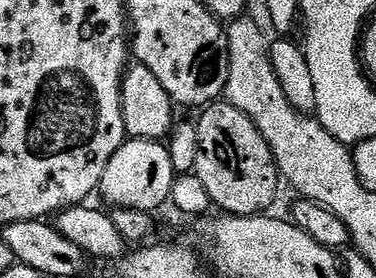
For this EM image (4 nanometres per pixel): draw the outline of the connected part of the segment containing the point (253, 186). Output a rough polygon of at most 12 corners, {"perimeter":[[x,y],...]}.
{"perimeter":[[236,106],[201,109],[194,172],[232,216],[270,210],[280,177]]}

